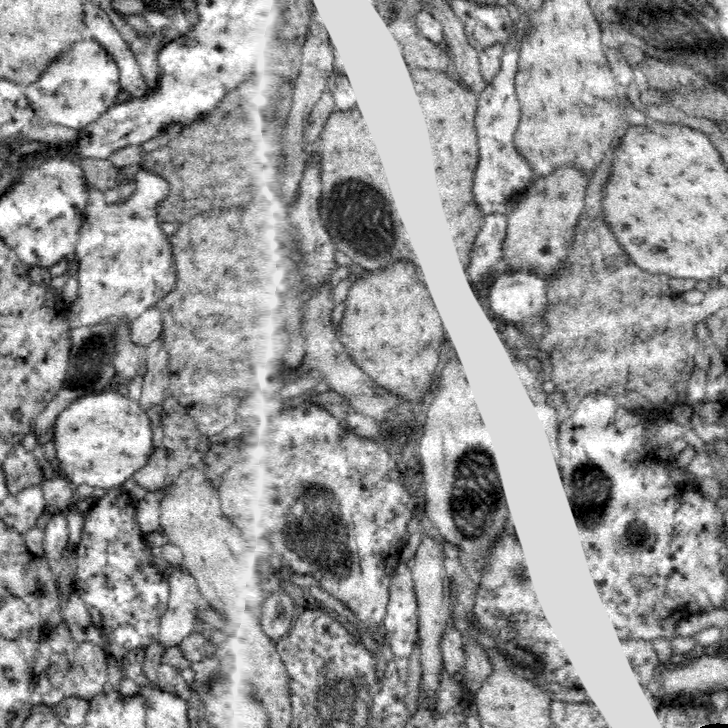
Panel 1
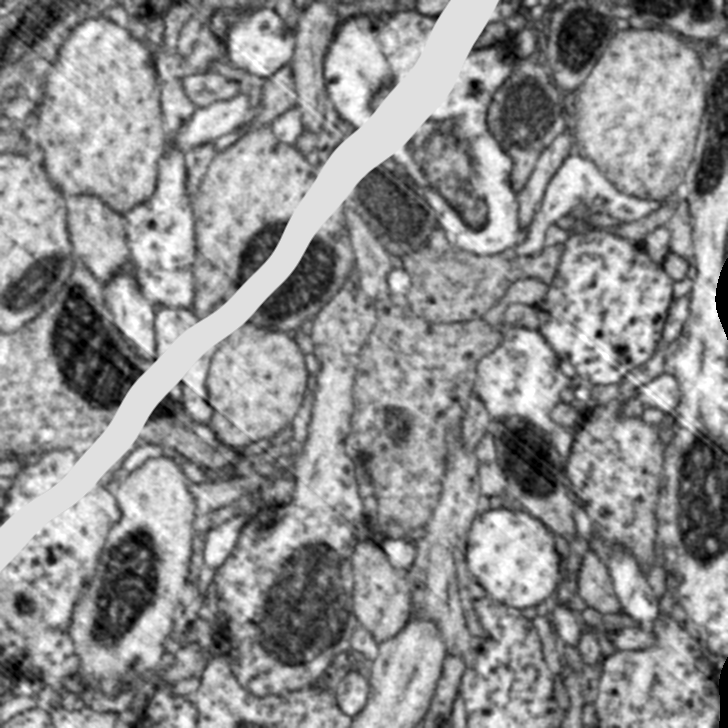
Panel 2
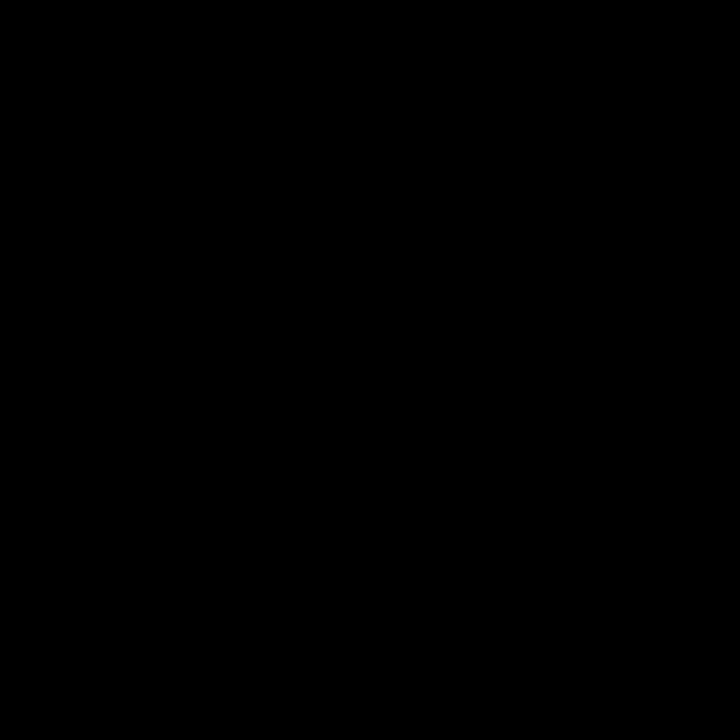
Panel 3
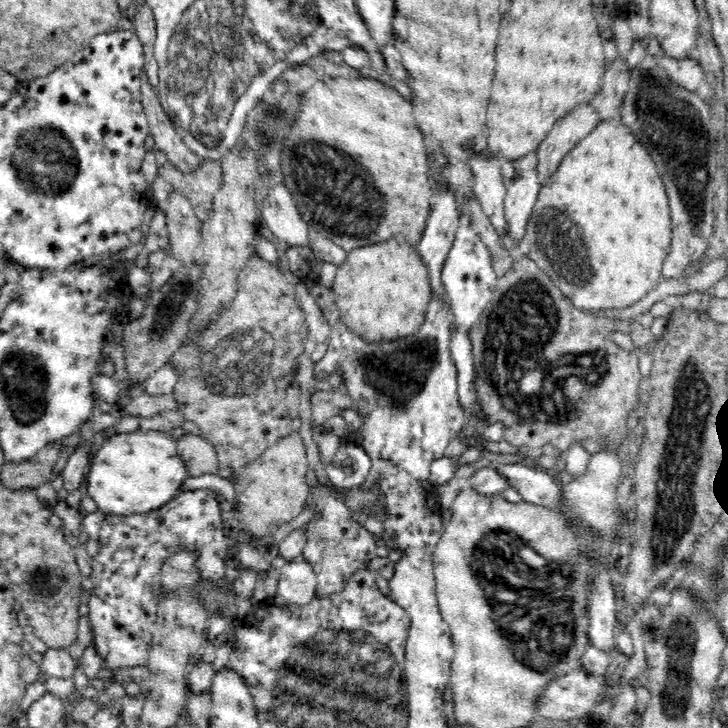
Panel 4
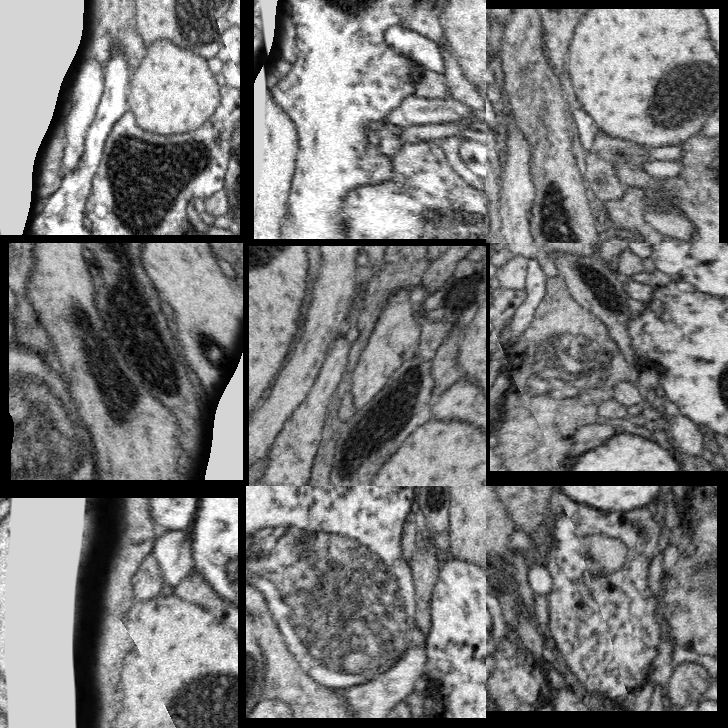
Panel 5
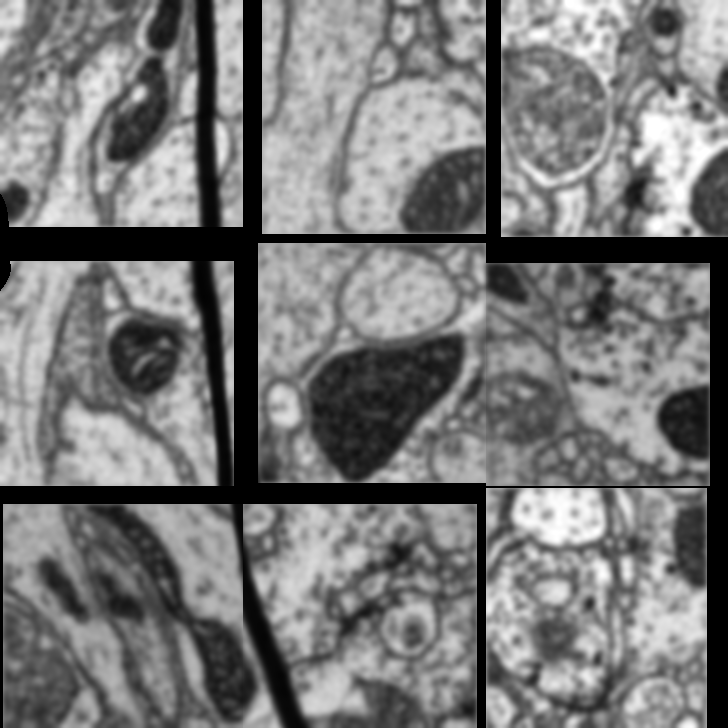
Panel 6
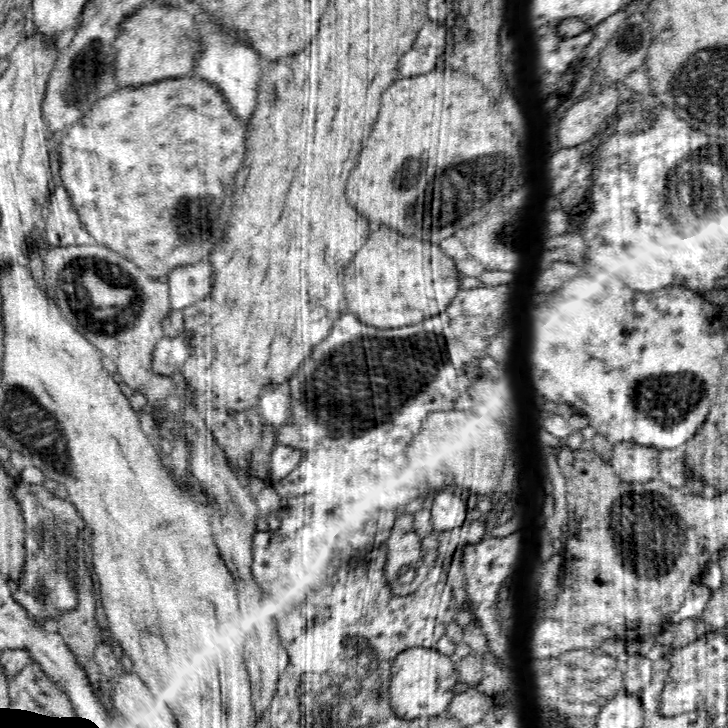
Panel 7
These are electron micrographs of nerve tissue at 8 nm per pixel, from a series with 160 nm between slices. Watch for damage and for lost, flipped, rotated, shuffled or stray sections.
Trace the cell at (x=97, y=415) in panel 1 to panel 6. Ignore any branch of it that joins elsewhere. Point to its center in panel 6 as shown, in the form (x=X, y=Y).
(x=566, y=510)

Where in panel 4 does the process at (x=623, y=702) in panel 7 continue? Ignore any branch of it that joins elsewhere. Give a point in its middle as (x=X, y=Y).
(x=42, y=715)

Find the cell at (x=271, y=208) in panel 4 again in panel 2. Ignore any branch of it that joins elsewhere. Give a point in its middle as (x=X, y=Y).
(x=374, y=266)

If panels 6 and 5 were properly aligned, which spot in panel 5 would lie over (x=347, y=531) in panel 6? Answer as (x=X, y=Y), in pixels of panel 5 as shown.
(x=373, y=62)

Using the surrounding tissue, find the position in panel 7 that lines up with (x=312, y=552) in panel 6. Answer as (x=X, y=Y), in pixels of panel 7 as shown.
(x=307, y=503)

